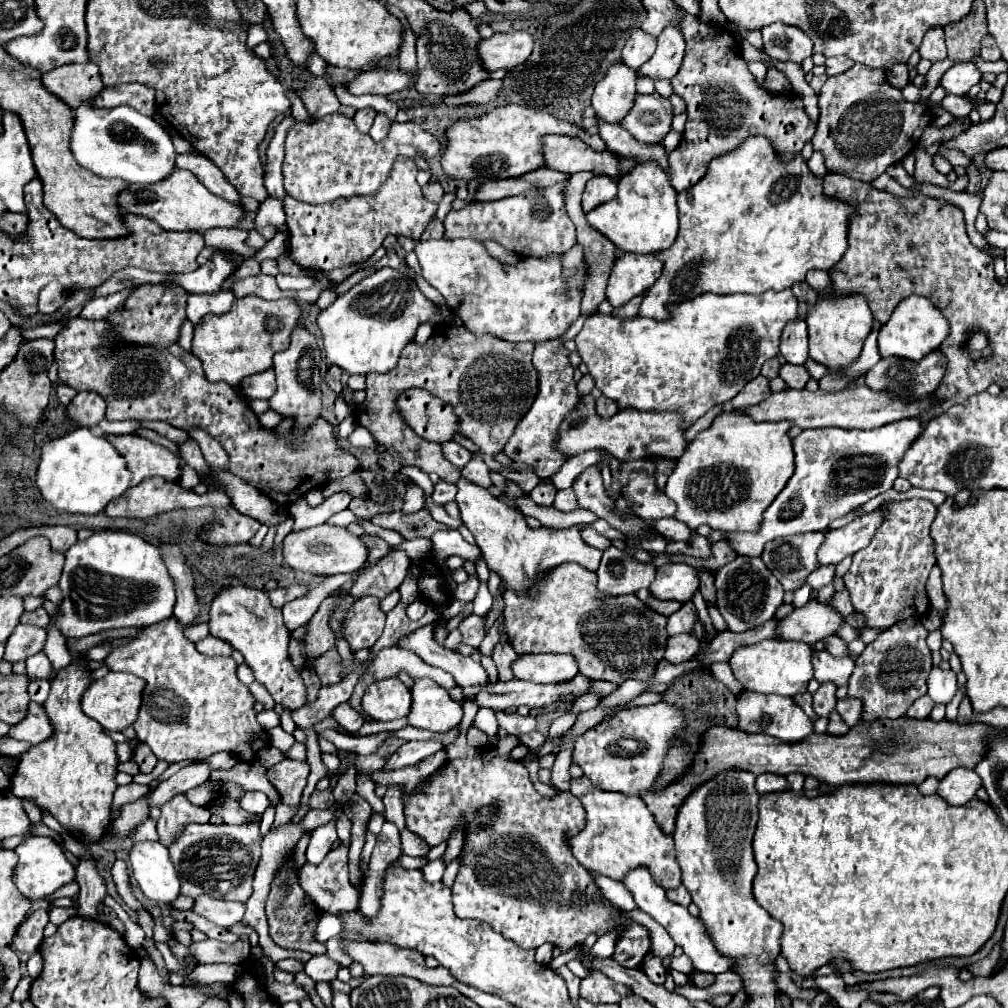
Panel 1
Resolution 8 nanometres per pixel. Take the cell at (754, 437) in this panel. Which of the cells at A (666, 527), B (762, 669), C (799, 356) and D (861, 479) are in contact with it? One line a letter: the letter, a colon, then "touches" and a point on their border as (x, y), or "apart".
A: touches (683, 523)
B: apart
C: apart
D: touches (774, 497)

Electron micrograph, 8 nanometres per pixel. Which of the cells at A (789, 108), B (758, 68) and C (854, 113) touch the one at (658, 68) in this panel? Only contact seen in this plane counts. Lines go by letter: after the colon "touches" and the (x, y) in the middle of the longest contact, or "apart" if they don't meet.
A: touches (684, 49)
B: apart
C: apart

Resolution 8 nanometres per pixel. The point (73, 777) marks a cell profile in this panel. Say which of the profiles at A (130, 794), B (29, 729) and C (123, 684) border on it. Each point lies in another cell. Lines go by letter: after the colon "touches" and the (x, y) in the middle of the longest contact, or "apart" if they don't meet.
A: touches (110, 804)
B: touches (49, 723)
C: touches (87, 715)

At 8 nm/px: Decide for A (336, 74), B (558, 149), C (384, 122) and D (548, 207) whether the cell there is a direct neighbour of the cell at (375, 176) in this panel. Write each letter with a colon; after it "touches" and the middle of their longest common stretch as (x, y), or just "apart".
A: touches (331, 79)
B: apart
C: touches (389, 128)
D: apart

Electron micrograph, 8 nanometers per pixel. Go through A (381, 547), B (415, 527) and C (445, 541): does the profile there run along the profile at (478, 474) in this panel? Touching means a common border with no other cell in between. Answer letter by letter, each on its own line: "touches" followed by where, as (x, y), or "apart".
A: apart
B: apart
C: apart

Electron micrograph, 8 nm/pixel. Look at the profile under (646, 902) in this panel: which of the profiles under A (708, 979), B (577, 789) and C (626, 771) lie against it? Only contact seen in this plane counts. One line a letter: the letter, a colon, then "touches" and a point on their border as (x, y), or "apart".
A: touches (705, 971)
B: touches (649, 873)
C: apart

